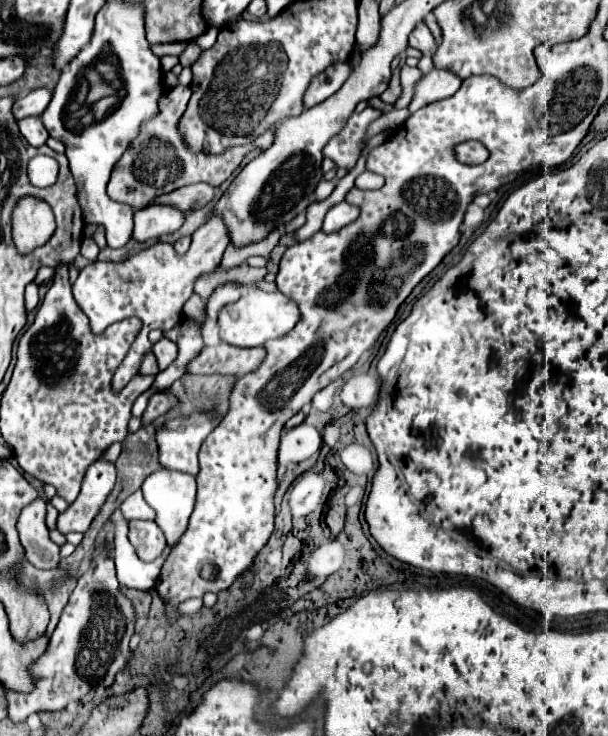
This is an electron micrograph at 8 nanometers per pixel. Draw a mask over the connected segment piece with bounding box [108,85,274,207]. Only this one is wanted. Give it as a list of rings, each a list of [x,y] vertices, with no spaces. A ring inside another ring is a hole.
[[[176,85],[174,89],[160,95],[156,117],[152,117],[152,121],[146,121],[142,125],[136,141],[132,141],[132,145],[128,145],[128,151],[120,157],[120,161],[112,169],[112,177],[108,183],[108,197],[110,199],[130,199],[132,207],[142,207],[152,197],[158,197],[162,193],[170,193],[170,191],[184,187],[184,185],[192,185],[192,183],[202,181],[202,183],[208,183],[212,187],[220,187],[250,151],[256,148],[265,150],[274,139],[274,129],[270,129],[246,147],[242,147],[242,145],[232,147],[220,155],[192,153],[188,149],[188,145],[184,143],[184,137],[178,129],[178,123],[186,111],[188,99],[190,99],[190,87],[182,87],[182,85]]]

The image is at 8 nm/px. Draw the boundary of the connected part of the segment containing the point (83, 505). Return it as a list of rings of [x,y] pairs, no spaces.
[[[106,461],[92,463],[88,467],[88,473],[84,475],[78,499],[70,503],[68,509],[58,517],[60,533],[64,535],[70,531],[86,533],[92,519],[96,517],[106,497],[110,495],[114,481],[116,481],[116,469],[112,463],[106,463]]]

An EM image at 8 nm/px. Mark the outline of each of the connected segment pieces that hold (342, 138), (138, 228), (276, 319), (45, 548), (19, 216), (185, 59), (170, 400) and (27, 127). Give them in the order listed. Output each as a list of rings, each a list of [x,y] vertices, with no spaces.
[[[364,109],[362,113],[352,113],[346,127],[332,137],[332,141],[324,147],[324,157],[330,157],[338,167],[352,169],[360,157],[360,151],[364,147],[362,139],[366,135],[368,125],[382,115],[380,109]]]
[[[150,205],[134,211],[134,233],[132,239],[144,243],[166,233],[174,233],[184,223],[184,213],[170,205]]]
[[[246,287],[246,293],[236,301],[228,303],[218,313],[220,339],[236,347],[262,347],[268,339],[286,335],[300,321],[300,311],[292,299],[282,293],[266,293],[256,287]]]
[[[34,499],[18,517],[16,529],[26,549],[26,559],[38,569],[54,569],[60,561],[60,547],[50,541],[46,527],[46,501]]]
[[[36,197],[20,199],[16,213],[12,213],[12,239],[20,253],[30,253],[32,247],[44,245],[54,229],[52,209],[44,201]]]
[[[188,43],[188,47],[184,49],[184,53],[178,57],[178,59],[180,59],[180,65],[182,65],[182,67],[190,67],[190,65],[200,57],[198,53],[200,53],[200,49],[198,49],[194,43]]]
[[[154,393],[148,399],[148,407],[146,407],[144,415],[142,415],[142,427],[150,425],[154,419],[162,417],[164,413],[168,413],[174,405],[178,405],[178,397],[174,397],[170,393]]]
[[[26,117],[26,119],[20,119],[18,121],[18,127],[20,127],[20,133],[26,137],[26,141],[32,145],[32,147],[40,147],[46,143],[46,139],[50,137],[48,131],[44,129],[42,121],[38,117]]]

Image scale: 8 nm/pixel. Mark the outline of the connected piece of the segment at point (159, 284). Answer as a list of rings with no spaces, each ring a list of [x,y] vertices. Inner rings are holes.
[[[220,217],[208,219],[206,225],[194,231],[192,245],[186,255],[178,255],[172,245],[158,243],[150,249],[144,249],[130,259],[122,263],[102,263],[94,261],[88,263],[78,279],[72,285],[72,293],[80,309],[90,319],[92,333],[102,333],[108,325],[122,321],[126,317],[138,317],[142,321],[142,329],[136,335],[136,341],[132,343],[132,349],[128,349],[124,361],[118,365],[114,373],[114,389],[122,389],[140,369],[140,361],[146,351],[152,349],[152,343],[148,341],[148,333],[152,329],[172,329],[176,323],[182,321],[182,305],[188,301],[188,297],[194,293],[194,281],[212,269],[216,269],[222,261],[222,253],[228,247],[228,227]]]

